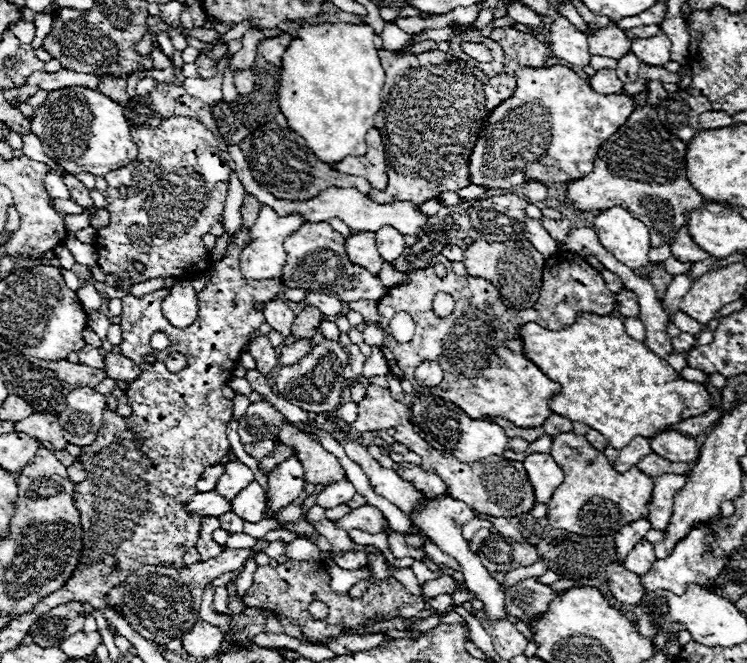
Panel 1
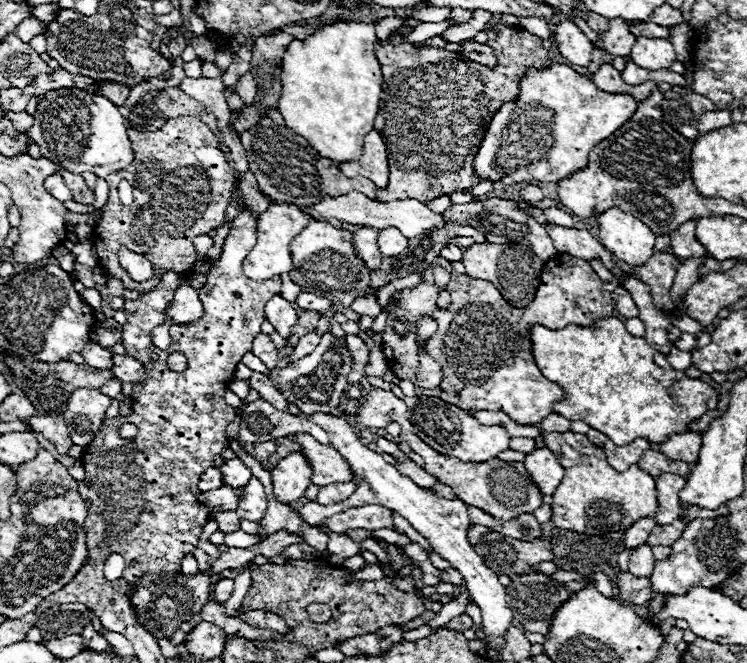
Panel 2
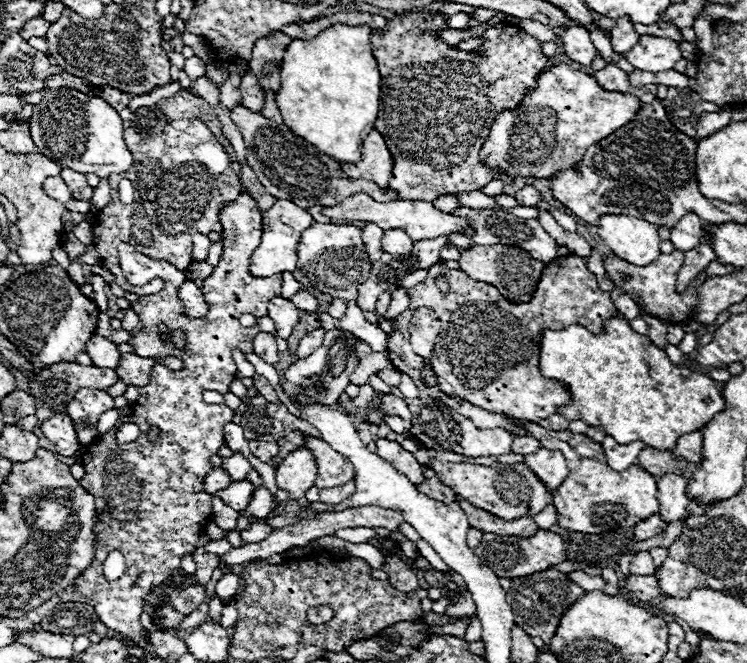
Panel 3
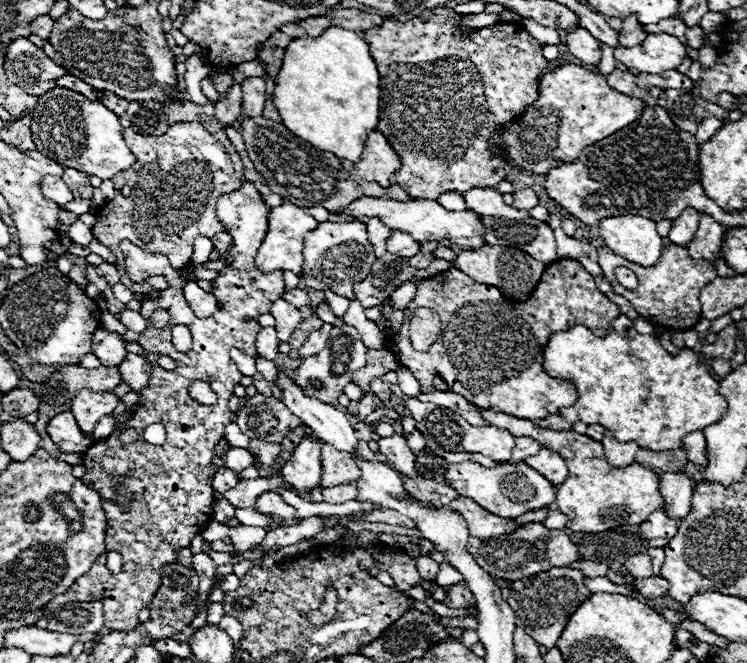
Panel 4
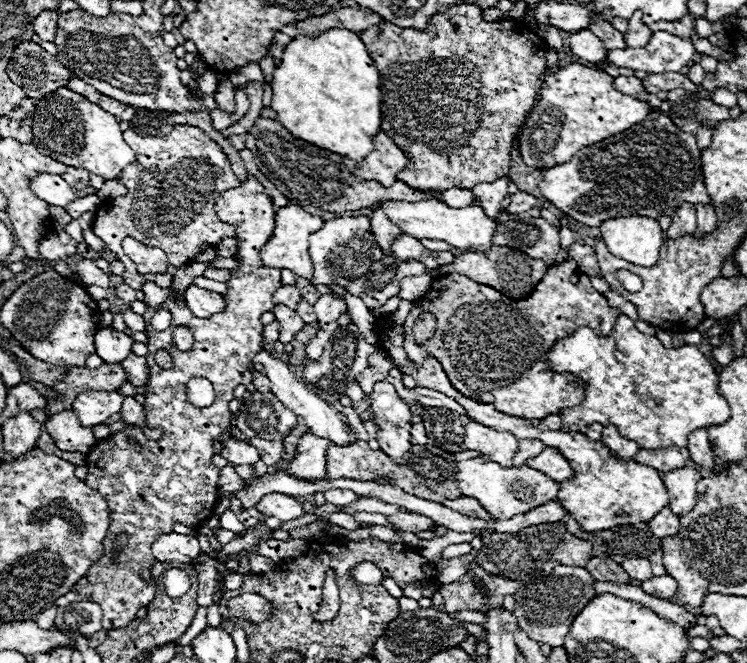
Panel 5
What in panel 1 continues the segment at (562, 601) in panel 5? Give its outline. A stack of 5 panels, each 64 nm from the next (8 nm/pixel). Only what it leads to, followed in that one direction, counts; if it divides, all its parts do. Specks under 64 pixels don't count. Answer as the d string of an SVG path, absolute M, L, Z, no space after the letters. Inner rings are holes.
M536 576L516 582L506 590L506 612L522 622L540 618L560 592L542 584Z

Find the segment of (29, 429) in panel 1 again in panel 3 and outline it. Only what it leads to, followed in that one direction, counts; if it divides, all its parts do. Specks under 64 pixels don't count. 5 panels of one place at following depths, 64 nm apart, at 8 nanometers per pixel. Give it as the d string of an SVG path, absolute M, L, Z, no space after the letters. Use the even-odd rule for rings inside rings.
M56 414L42 424L44 436L56 446L56 452L62 456L72 456L76 450L82 448L78 442L74 422L68 414Z

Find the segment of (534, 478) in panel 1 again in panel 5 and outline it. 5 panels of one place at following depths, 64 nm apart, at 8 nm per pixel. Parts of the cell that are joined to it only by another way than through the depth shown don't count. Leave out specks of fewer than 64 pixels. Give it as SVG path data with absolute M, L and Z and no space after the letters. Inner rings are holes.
M544 448L542 454L538 454L536 458L528 458L526 466L532 466L534 470L548 474L556 482L564 482L574 476L570 462L564 458L564 454L558 448Z

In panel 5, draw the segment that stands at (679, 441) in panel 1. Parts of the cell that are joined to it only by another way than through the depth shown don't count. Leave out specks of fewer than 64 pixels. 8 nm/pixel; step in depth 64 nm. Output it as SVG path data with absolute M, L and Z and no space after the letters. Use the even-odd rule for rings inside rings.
M706 428L704 430L696 430L696 432L692 432L688 436L688 452L690 452L690 458L696 464L700 464L700 466L704 466L708 470L712 470L716 466L714 450L712 450L712 444L710 444Z

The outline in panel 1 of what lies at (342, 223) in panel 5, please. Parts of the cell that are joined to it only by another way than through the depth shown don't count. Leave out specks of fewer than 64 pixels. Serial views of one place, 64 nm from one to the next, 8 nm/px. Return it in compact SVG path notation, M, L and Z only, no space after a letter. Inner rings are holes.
M328 222L304 224L296 234L292 234L284 242L288 260L282 272L282 282L290 288L304 288L306 292L322 292L322 290L332 292L346 304L360 300L360 298L378 302L386 294L384 284L362 266L352 264L346 254L344 244L346 244L344 236L336 232Z

